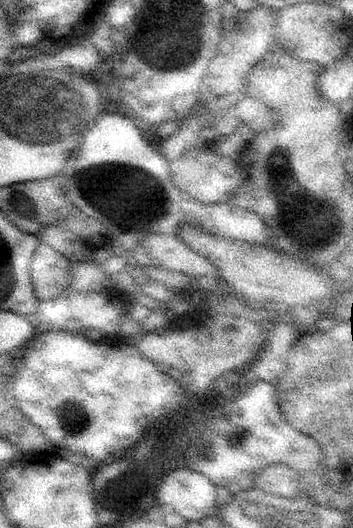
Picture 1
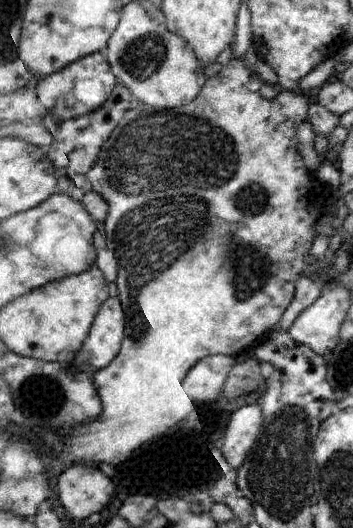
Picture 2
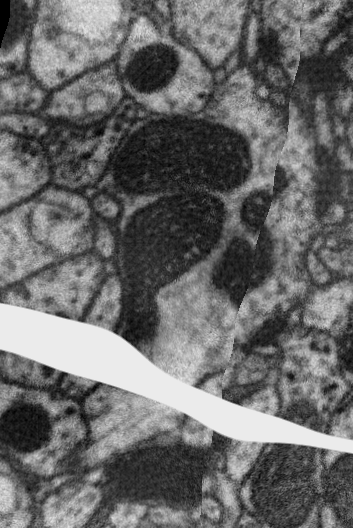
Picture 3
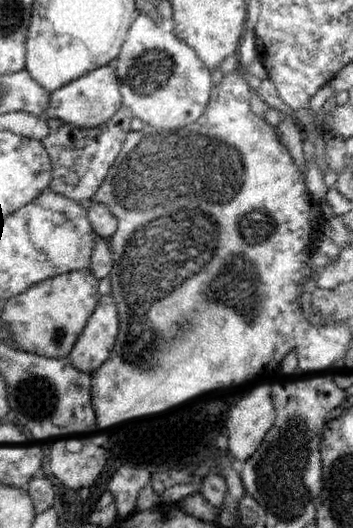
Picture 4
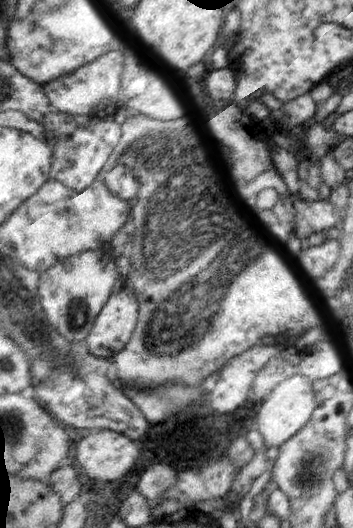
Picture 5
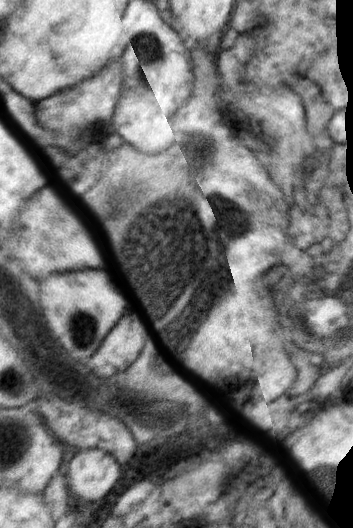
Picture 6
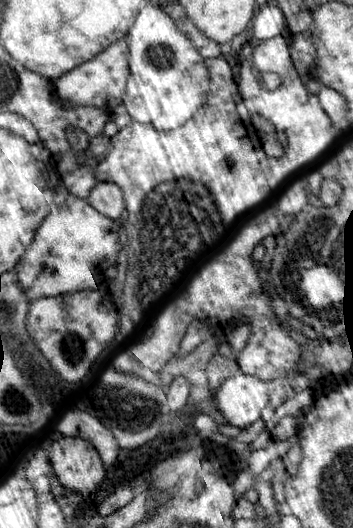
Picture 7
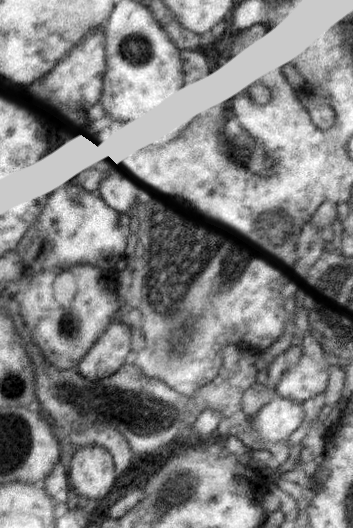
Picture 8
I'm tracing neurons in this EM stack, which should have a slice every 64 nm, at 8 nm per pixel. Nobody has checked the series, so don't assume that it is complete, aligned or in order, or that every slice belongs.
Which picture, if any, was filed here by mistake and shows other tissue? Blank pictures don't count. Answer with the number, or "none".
1

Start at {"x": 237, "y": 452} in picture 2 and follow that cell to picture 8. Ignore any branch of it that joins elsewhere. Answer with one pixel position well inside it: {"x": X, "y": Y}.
{"x": 278, "y": 421}

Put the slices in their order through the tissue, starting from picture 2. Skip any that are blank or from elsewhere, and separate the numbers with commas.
2, 3, 4, 5, 6, 7, 8

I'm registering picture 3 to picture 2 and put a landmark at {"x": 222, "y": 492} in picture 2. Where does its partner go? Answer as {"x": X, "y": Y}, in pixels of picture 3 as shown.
{"x": 211, "y": 486}

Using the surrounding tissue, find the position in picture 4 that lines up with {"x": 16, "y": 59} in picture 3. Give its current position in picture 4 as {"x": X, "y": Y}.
{"x": 15, "y": 59}

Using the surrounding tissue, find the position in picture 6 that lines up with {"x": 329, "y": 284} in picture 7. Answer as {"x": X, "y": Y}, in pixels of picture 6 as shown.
{"x": 336, "y": 313}

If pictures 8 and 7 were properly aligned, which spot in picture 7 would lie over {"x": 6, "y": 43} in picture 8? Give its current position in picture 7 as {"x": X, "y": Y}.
{"x": 32, "y": 38}

